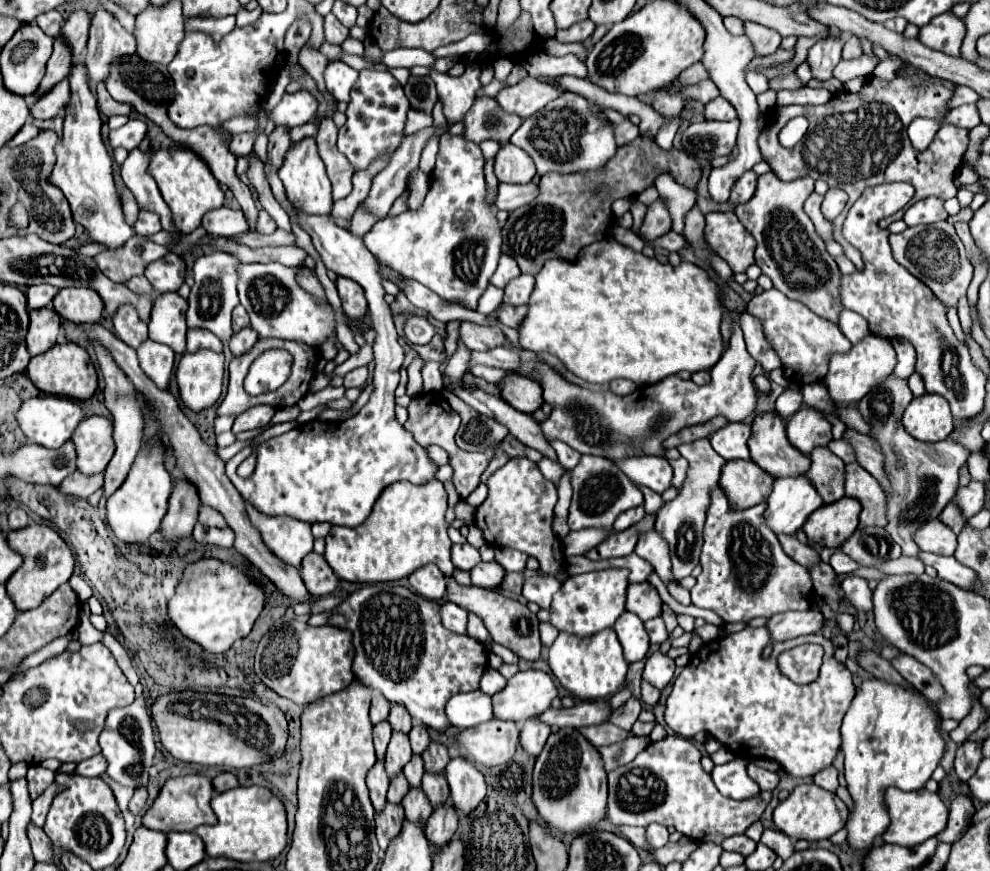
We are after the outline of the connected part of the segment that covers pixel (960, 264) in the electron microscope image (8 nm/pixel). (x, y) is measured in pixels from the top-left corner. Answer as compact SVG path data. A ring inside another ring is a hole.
M936 222L928 226L906 228L900 234L890 234L890 246L894 258L904 268L908 268L910 274L922 280L946 306L956 306L958 298L966 294L972 280L972 266L966 260L964 246L952 224ZM924 228L926 228L926 236L924 236ZM908 242L910 242L910 258L908 258Z

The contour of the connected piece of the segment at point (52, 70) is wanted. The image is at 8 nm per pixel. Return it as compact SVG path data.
M56 38L54 52L46 64L46 74L44 74L38 90L32 96L40 98L48 90L52 90L52 86L56 86L60 80L64 80L70 74L70 70L72 70L72 54L70 54L68 46L62 42L62 38Z

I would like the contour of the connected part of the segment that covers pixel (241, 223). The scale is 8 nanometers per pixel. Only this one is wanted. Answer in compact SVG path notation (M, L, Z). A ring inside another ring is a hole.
M226 206L208 212L202 220L202 226L210 236L228 236L228 238L234 238L236 234L242 234L250 228L248 218L244 218L242 210L232 210Z

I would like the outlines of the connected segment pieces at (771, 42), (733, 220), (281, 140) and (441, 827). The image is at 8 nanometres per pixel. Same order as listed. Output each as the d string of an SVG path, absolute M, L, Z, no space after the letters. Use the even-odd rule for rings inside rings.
M744 20L744 32L752 40L756 58L774 54L778 50L778 46L780 46L780 40L782 40L782 36L776 30L764 28L764 26L754 24L754 22L748 22L748 20Z
M712 212L706 214L706 240L712 250L724 258L734 272L744 272L754 264L756 240L738 222L734 212Z
M276 128L270 136L268 136L268 160L266 160L266 174L268 172L278 172L282 162L284 162L284 156L288 152L288 148L292 146L290 138L288 138L288 128Z
M446 804L446 806L440 806L432 812L432 816L426 822L424 834L430 842L430 846L442 848L452 840L456 826L458 826L458 814L450 804Z

